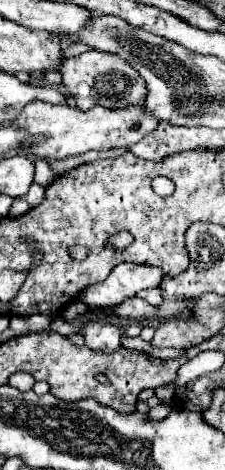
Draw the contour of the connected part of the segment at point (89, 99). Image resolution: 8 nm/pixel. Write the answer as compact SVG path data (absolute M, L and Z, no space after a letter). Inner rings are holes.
M86 51L78 57L70 57L62 61L60 67L62 83L68 89L68 93L74 97L76 105L80 109L90 109L94 105L102 105L108 109L122 109L128 105L142 105L146 97L146 85L140 79L140 75L118 55L100 53L100 51Z

